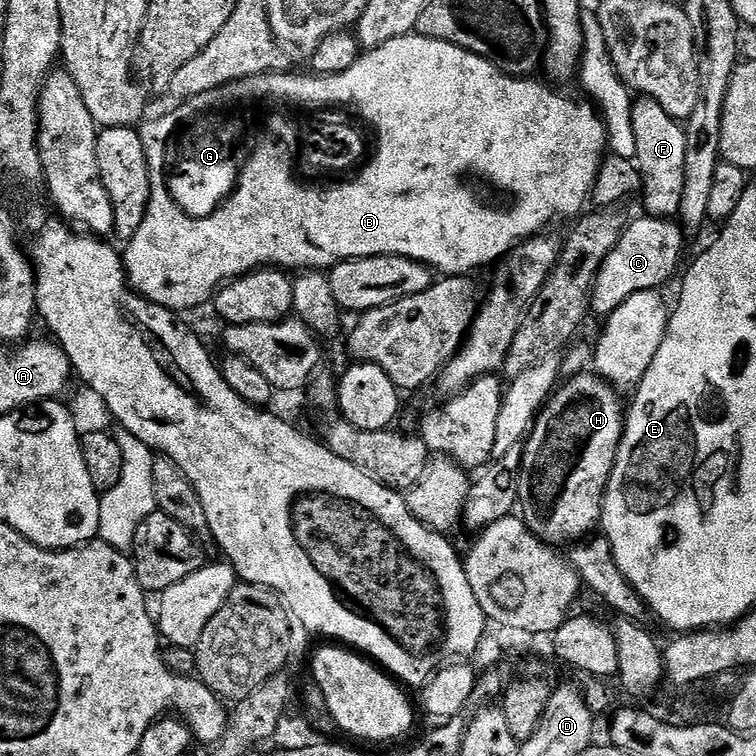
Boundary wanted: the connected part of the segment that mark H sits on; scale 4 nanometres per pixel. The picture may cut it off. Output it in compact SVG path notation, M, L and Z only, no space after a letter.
M588 375L565 379L557 387L540 411L526 441L530 492L532 488L532 500L536 503L536 521L531 521L530 527L535 536L549 546L571 546L591 537L597 531L600 516L604 513L604 491L608 489L616 451L620 449L620 440L624 436L626 404L625 401L624 404L620 401L621 393L599 375Z

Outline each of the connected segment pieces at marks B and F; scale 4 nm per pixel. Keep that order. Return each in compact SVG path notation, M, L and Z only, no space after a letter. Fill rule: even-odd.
M409 34L407 36L399 36L394 38L390 42L386 42L382 46L377 48L369 48L354 62L354 66L350 66L350 70L342 70L338 74L330 74L329 76L322 76L319 74L307 74L303 76L300 72L276 72L280 70L269 70L267 72L259 72L253 76L247 76L242 78L238 82L239 89L241 91L250 93L270 94L272 92L283 92L284 96L289 99L296 100L296 114L290 114L290 110L278 110L274 108L274 122L272 122L272 130L274 130L274 138L269 141L269 144L261 144L258 148L258 152L248 158L244 158L244 140L236 140L236 154L234 158L238 158L240 166L238 166L238 174L236 174L236 182L234 186L224 194L224 198L218 202L218 206L214 206L212 210L216 212L216 216L210 218L184 218L180 216L180 212L176 211L168 200L166 193L166 186L168 186L168 178L162 174L162 148L163 148L163 136L166 135L166 131L169 129L168 122L172 120L172 111L168 110L163 113L163 116L157 118L157 120L151 120L151 118L143 121L142 127L139 129L140 137L144 143L144 149L146 150L146 166L150 170L150 200L146 202L146 218L142 218L142 226L138 226L138 234L134 234L132 240L127 241L126 247L123 249L122 259L124 262L124 270L128 277L128 283L132 285L135 291L139 292L144 299L149 300L152 304L161 304L164 308L170 308L173 310L181 310L180 308L196 308L199 304L204 304L213 299L214 293L221 286L228 283L230 280L237 280L240 276L246 276L250 272L257 271L261 268L275 268L277 270L292 270L288 268L296 268L295 270L331 270L335 264L340 264L344 260L364 260L367 256L383 256L385 258L399 258L401 260L417 260L419 264L428 265L429 269L437 270L441 268L445 277L450 276L468 276L472 274L475 268L484 268L487 264L492 264L501 261L517 244L520 244L524 240L530 239L531 236L539 236L545 230L551 226L555 220L568 220L572 222L577 219L589 207L590 197L593 195L596 182L600 179L600 169L602 167L602 161L606 156L606 149L608 145L608 130L604 126L604 118L600 115L599 111L591 103L583 104L580 100L571 100L568 96L563 96L560 92L555 92L552 88L547 88L544 84L539 84L536 78L521 78L519 76L507 76L505 72L500 71L491 60L482 58L478 54L468 52L465 48L459 48L454 46L450 42L442 42L441 40L435 40L434 38L426 38L419 34ZM244 162L250 162L248 168L244 170Z
M640 96L632 105L632 121L634 122L634 142L636 143L635 165L638 169L639 179L642 181L642 192L644 188L644 209L647 215L657 218L676 218L679 217L680 207L682 206L682 192L686 186L686 128L681 121L676 120L670 114L666 114L666 110L662 106L658 106L656 100L651 100L649 96Z

